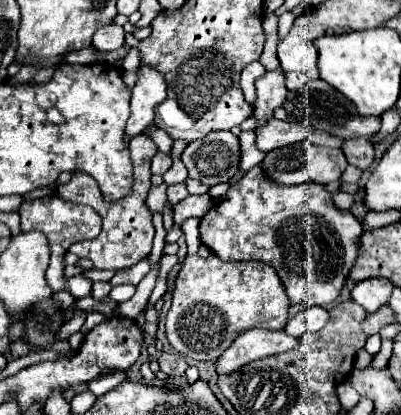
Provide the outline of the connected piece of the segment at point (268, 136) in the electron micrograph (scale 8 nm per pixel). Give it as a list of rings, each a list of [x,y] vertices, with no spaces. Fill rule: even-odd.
[[[276,118],[266,122],[266,126],[256,128],[256,146],[262,152],[270,152],[274,148],[282,148],[282,146],[302,142],[302,140],[308,140],[318,146],[330,146],[330,148],[342,146],[342,138],[334,138],[320,130],[306,130],[298,124],[290,124],[290,122],[276,120]]]

